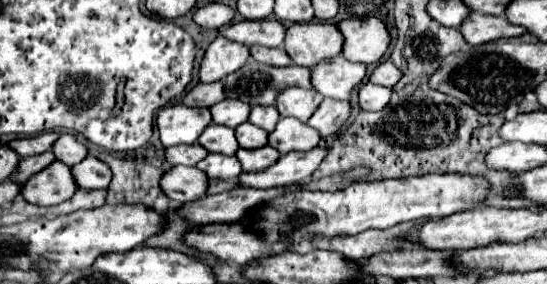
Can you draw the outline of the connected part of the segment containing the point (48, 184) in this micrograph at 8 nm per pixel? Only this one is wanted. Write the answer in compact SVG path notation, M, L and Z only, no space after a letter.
M63 161L51 163L51 167L39 171L39 175L33 175L23 185L23 197L29 203L35 205L57 205L61 201L67 201L77 191L75 177L71 173L71 167Z

